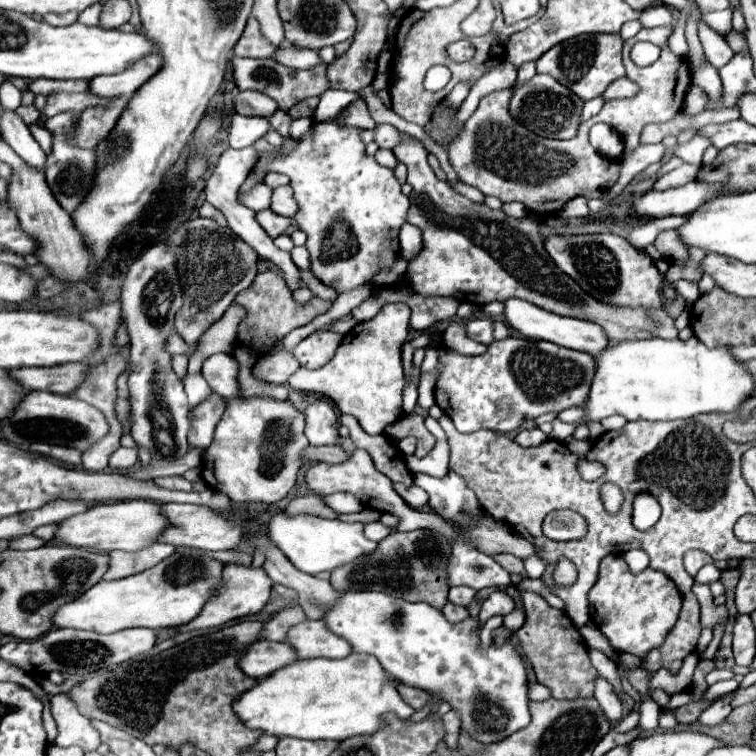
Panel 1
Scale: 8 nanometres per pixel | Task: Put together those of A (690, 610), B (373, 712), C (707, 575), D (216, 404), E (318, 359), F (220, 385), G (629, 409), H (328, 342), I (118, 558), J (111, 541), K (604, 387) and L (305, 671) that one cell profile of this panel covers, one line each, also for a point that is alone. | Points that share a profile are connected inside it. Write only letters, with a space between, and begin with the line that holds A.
A
B L
C
D
E H
F
G K
I
J

